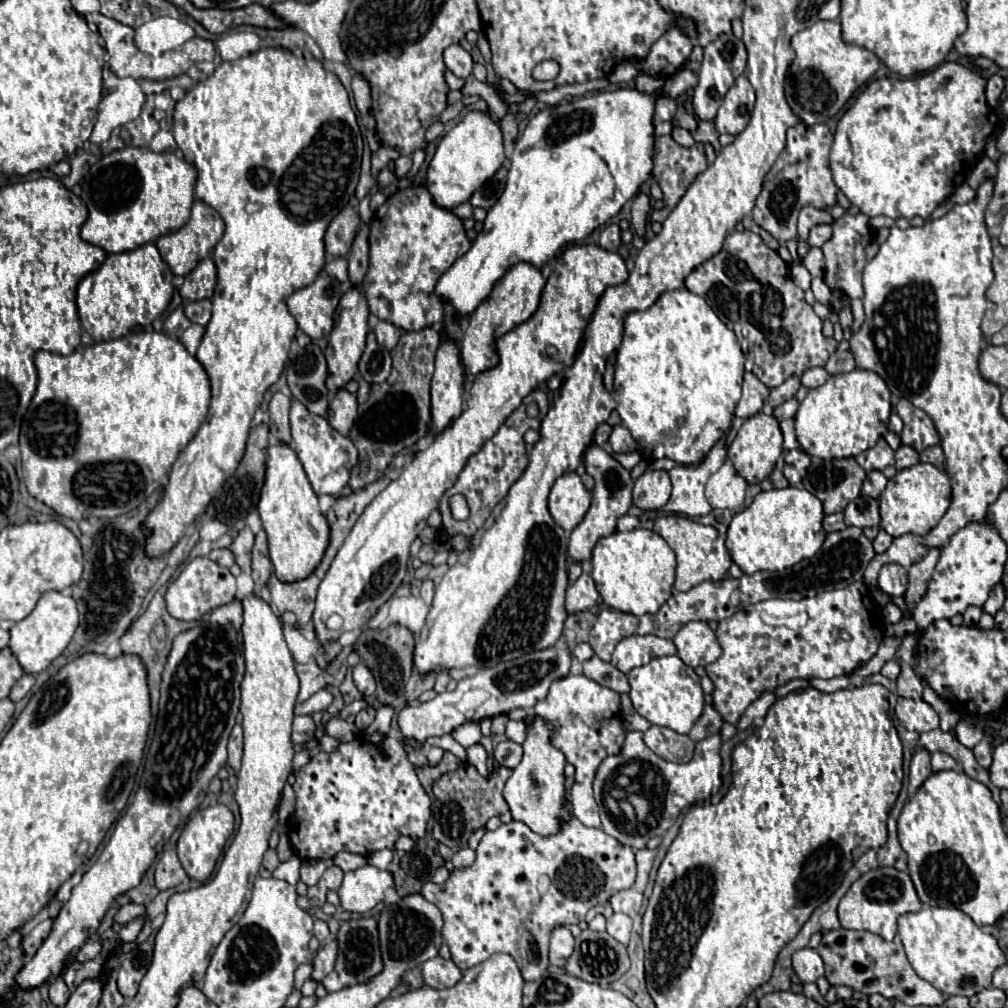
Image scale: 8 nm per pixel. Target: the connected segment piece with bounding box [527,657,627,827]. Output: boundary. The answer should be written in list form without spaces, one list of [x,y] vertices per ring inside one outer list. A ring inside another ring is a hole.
[[[573,657],[570,667],[569,677],[559,679],[551,685],[549,695],[541,699],[531,715],[527,717],[527,725],[533,723],[533,719],[539,717],[545,723],[553,725],[553,735],[551,735],[551,745],[557,747],[567,763],[575,767],[575,783],[571,787],[573,795],[573,815],[587,827],[599,827],[599,809],[593,799],[593,773],[597,771],[599,763],[607,755],[615,755],[619,747],[623,745],[623,739],[627,735],[621,719],[621,701],[619,693],[595,683],[593,679],[585,677],[582,670],[582,663],[577,662]]]

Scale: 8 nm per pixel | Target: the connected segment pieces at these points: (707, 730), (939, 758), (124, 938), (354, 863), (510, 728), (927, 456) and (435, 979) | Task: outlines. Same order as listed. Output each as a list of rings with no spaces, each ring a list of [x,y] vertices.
[[[705,705],[703,709],[703,715],[699,717],[699,721],[695,723],[695,727],[689,731],[689,737],[693,741],[701,741],[709,735],[715,735],[721,731],[721,725],[723,725],[723,719],[721,715],[715,711],[713,705]]]
[[[933,753],[933,755],[931,755],[931,765],[933,765],[933,771],[957,769],[957,763],[955,763],[949,755],[943,755],[943,753]]]
[[[137,917],[137,919],[133,919],[131,923],[127,923],[127,925],[119,931],[119,943],[131,943],[131,941],[135,941],[137,935],[139,935],[139,931],[143,929],[143,923],[145,923],[143,917]]]
[[[341,851],[339,855],[333,857],[333,863],[337,867],[341,867],[343,871],[355,871],[359,867],[363,867],[367,863],[367,859],[363,855],[357,855],[357,853],[347,853],[347,851]]]
[[[509,721],[505,735],[515,743],[523,743],[525,737],[527,737],[527,727],[525,727],[523,721]]]
[[[941,445],[927,447],[927,449],[921,453],[921,461],[923,461],[923,463],[931,463],[931,465],[935,465],[935,467],[943,469],[945,457],[943,457],[943,449],[941,449]]]
[[[433,957],[433,959],[425,961],[421,965],[421,973],[423,973],[425,985],[429,985],[433,989],[453,987],[461,979],[461,975],[463,975],[459,971],[459,967],[455,967],[453,961],[447,961],[443,957]]]

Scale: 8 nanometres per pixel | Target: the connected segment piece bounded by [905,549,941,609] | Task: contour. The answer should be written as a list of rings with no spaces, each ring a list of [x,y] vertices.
[[[931,549],[919,563],[909,567],[909,589],[905,593],[905,601],[907,601],[909,609],[913,609],[917,605],[917,601],[925,595],[927,583],[931,581],[939,555],[941,555],[941,549]]]

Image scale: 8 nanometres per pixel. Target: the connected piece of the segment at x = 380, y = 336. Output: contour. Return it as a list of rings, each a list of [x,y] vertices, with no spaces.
[[[379,321],[373,331],[375,331],[375,337],[377,337],[377,343],[381,347],[389,349],[389,351],[397,345],[397,341],[401,337],[401,331],[393,323],[387,323],[387,321]]]

